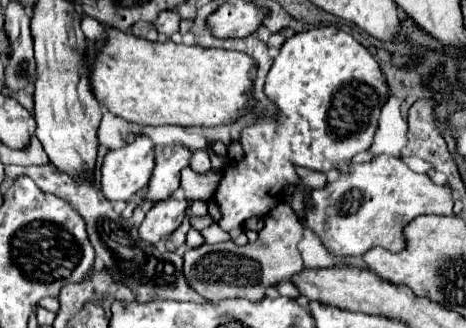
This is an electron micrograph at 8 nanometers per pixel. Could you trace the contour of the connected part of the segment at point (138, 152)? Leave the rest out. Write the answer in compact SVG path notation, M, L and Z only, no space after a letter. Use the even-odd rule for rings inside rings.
M137 135L131 143L119 149L107 151L101 167L101 191L109 201L127 201L133 197L141 187L145 187L153 175L155 169L155 151L153 141L149 135Z

